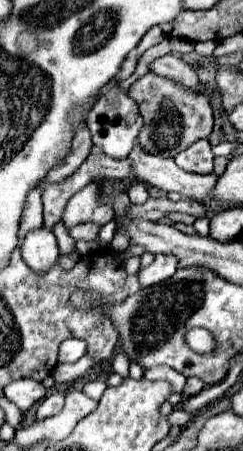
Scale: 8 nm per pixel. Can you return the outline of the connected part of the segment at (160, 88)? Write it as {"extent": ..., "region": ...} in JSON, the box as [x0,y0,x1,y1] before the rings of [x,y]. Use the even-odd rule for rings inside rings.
{"extent":[129,71,213,157],"region":[[[153,71],[145,73],[139,81],[129,87],[129,97],[139,105],[143,115],[143,127],[139,133],[139,145],[151,155],[175,157],[197,139],[209,137],[213,131],[213,109],[205,95],[195,95],[189,89],[179,87],[177,83],[155,75]]]}

